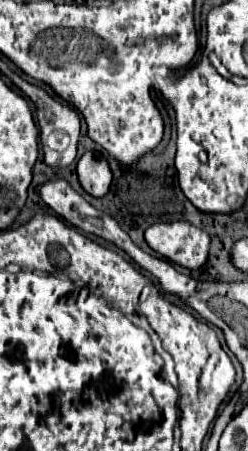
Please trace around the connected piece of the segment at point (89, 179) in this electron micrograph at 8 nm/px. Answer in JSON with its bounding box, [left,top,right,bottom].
[78,152,112,198]

